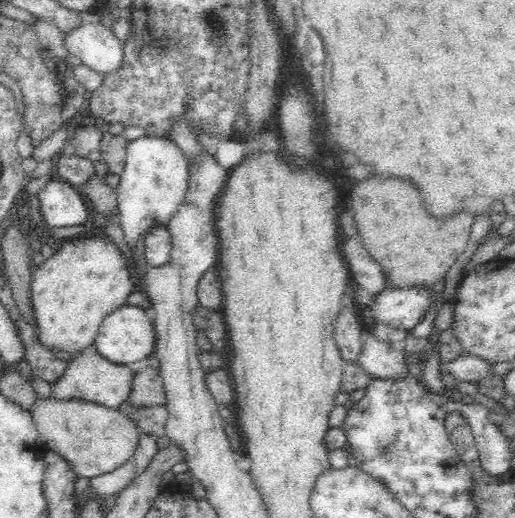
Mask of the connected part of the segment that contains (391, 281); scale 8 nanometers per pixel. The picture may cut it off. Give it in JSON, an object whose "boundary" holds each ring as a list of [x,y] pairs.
{"boundary":[[[369,178],[351,188],[351,215],[363,248],[381,265],[387,288],[431,287],[445,277],[457,258],[465,252],[471,226],[471,214],[451,218],[431,218],[419,200],[419,190],[413,182],[401,178]]]}

